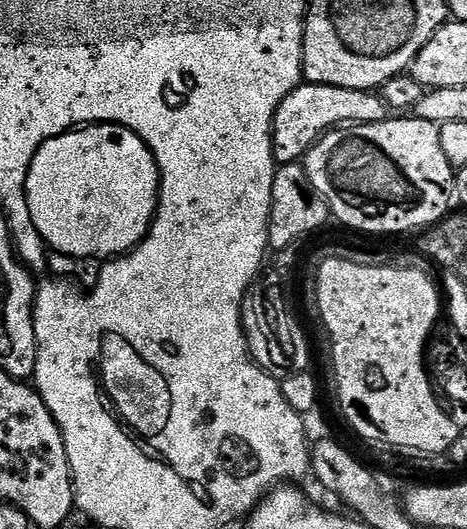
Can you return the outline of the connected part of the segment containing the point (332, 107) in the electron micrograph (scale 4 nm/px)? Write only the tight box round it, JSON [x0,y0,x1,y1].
[272,82,390,165]

